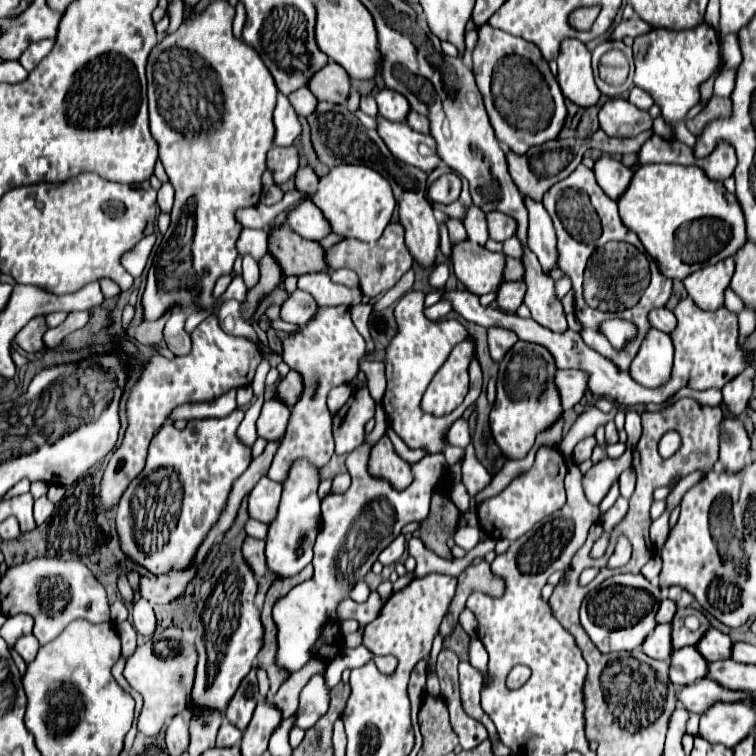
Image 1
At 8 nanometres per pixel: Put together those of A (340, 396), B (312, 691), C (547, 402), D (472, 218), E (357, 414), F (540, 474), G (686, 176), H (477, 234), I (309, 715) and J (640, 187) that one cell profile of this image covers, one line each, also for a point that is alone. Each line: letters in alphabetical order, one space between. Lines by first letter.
A
B I
C
D H
E
F
G J

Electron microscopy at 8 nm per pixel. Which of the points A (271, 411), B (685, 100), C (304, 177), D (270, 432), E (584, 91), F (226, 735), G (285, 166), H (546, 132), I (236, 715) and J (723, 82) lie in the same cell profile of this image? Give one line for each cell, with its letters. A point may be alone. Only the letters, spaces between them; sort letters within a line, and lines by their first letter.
A D
B
C
E
F
G
H
I
J

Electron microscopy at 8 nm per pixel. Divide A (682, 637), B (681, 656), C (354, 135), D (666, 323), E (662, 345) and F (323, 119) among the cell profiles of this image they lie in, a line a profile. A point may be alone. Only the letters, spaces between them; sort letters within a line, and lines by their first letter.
A
B
C F
D
E

